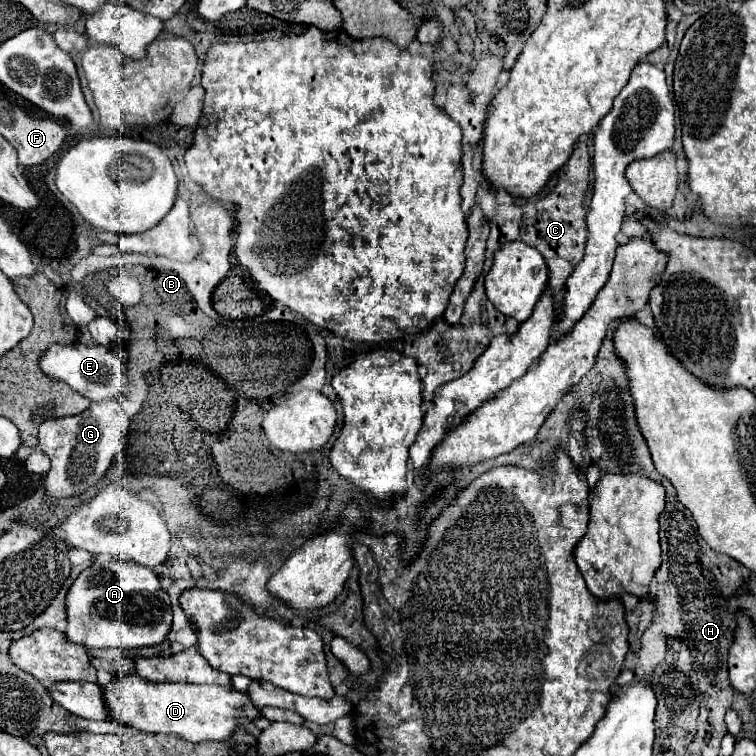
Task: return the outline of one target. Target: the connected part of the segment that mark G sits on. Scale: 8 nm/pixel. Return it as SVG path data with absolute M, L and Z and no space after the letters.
M121 396L103 400L101 404L91 404L77 416L45 420L39 428L39 446L51 458L51 470L45 478L49 498L59 500L81 496L91 484L95 486L121 450L127 428L129 418L121 408Z

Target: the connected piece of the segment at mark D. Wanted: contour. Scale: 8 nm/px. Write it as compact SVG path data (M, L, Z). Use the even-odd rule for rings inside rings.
M137 674L117 676L117 680L103 688L105 702L111 718L125 722L139 732L169 732L189 742L205 740L229 740L235 728L245 726L261 716L261 710L251 702L247 692L239 692L231 686L217 684L155 684Z

